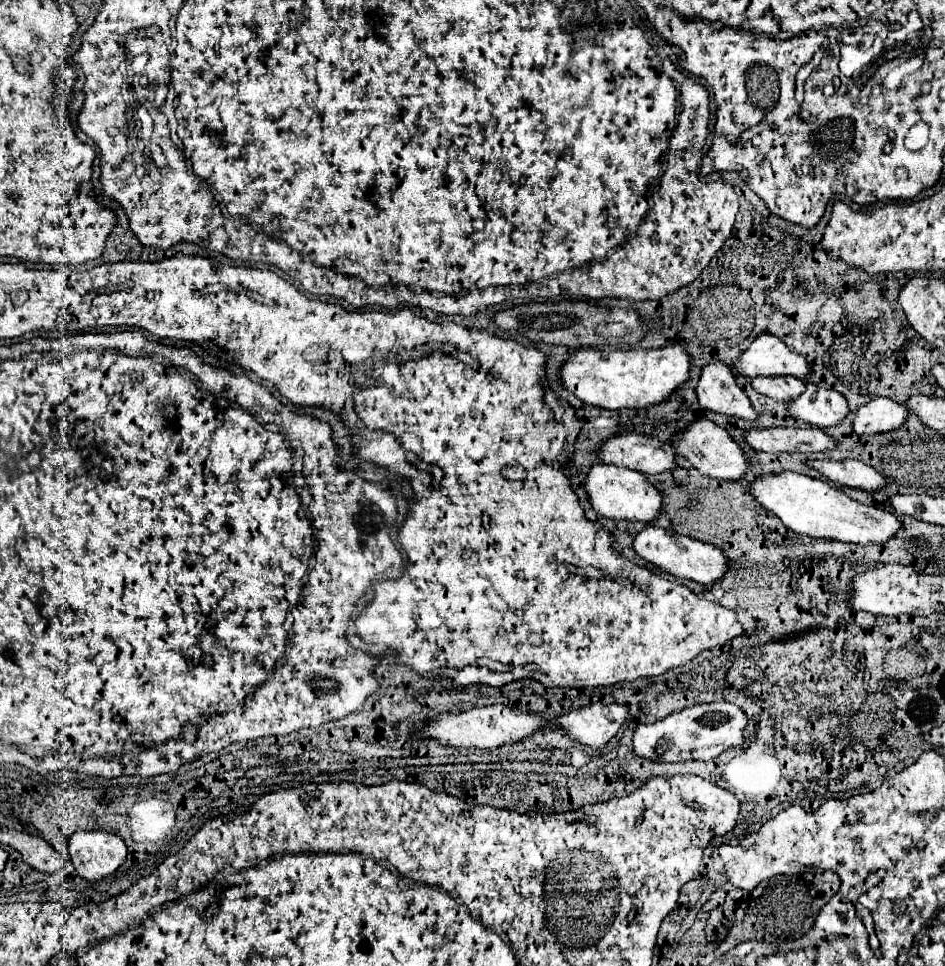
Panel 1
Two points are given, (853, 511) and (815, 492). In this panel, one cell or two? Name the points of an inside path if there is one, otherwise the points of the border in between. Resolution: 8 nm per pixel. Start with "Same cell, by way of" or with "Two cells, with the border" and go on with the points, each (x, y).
Same cell, by way of (815, 493)

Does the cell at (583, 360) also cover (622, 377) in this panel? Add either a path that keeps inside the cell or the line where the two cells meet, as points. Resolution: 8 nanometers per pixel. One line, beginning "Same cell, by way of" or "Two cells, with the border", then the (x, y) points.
Same cell, by way of (621, 378)

